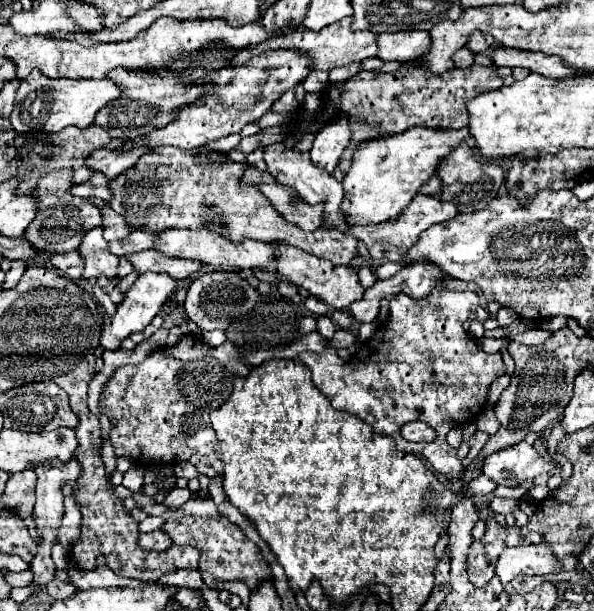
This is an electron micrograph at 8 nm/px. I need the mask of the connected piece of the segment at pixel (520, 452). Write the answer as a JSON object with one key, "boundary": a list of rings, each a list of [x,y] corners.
{"boundary":[[[519,443],[489,455],[489,459],[485,459],[483,473],[497,485],[517,487],[533,481],[541,473],[549,473],[551,467],[551,461],[543,459],[531,445]]]}

